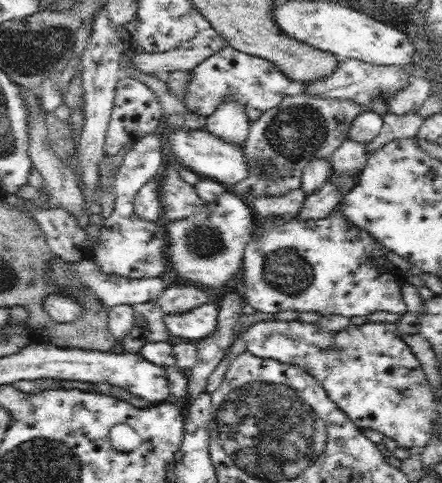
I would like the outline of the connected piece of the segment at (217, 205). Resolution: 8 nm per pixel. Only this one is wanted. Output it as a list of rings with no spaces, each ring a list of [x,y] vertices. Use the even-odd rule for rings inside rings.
[[[226,190],[223,193],[216,202],[206,204],[195,215],[180,220],[169,220],[163,228],[167,236],[167,257],[171,267],[176,270],[177,277],[182,282],[200,286],[209,293],[222,290],[236,274],[242,274],[243,252],[256,230],[257,215],[250,204],[236,192]]]

